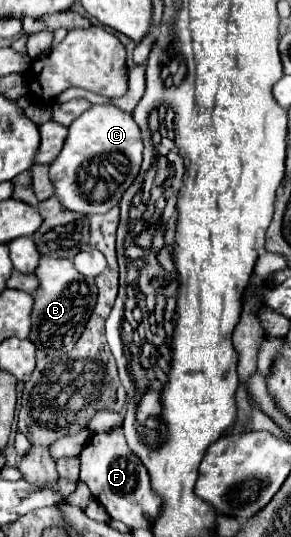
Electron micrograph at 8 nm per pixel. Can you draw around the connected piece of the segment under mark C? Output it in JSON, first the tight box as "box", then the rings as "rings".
{"box":[49,102,143,214],"rings":[[[105,102],[105,104],[93,104],[77,120],[73,120],[61,154],[51,162],[49,176],[55,184],[55,194],[65,208],[83,214],[103,214],[119,204],[123,192],[137,178],[141,170],[141,162],[143,162],[143,140],[141,140],[139,124],[135,124],[133,114],[121,110],[111,102]]]}

